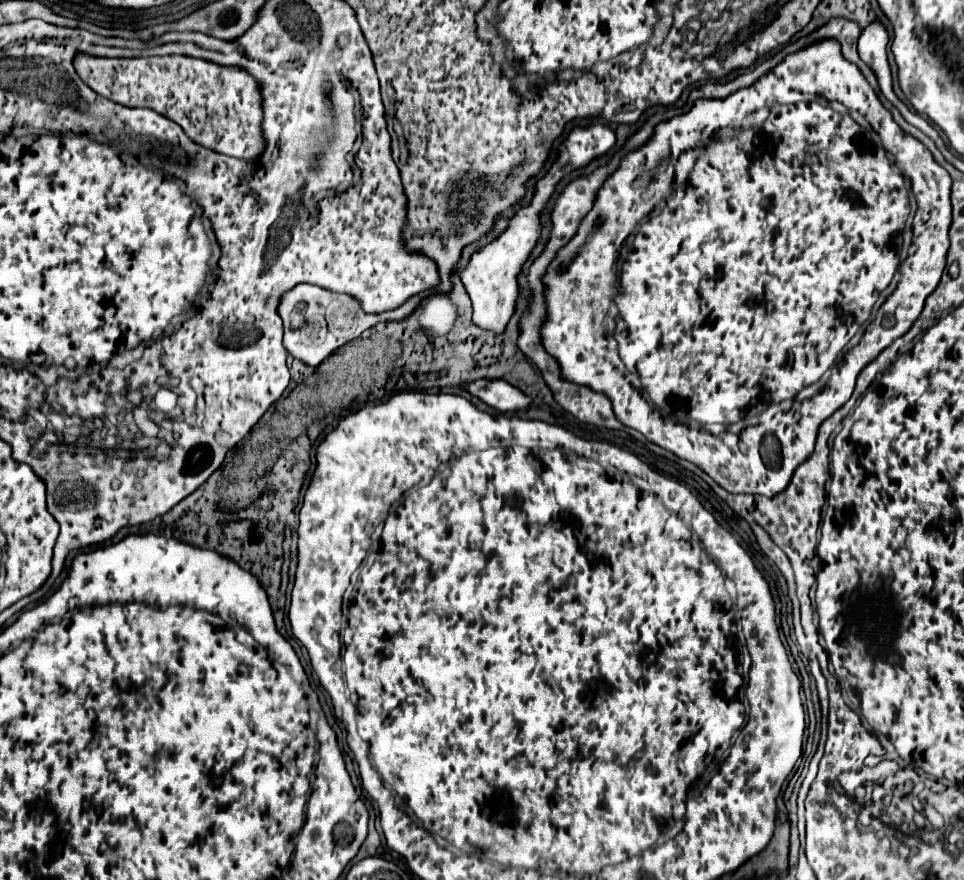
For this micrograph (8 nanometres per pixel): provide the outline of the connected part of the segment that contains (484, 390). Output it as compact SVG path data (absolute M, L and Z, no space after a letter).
M475 380L463 386L499 412L521 412L531 406L531 398L505 380Z

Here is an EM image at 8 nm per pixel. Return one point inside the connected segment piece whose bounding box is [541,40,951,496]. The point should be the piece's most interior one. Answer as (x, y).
(700, 280)

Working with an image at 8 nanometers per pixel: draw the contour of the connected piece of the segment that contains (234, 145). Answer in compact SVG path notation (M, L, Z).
M77 54L73 60L73 66L77 74L81 76L81 80L97 94L125 106L151 108L171 118L173 122L177 122L193 142L205 148L211 148L225 156L243 158L243 160L255 160L265 150L265 136L263 136L263 126L261 126L263 124L263 96L259 92L259 82L247 70L219 66L215 62L207 62L207 60L191 58L191 56L179 56L179 54L149 56L149 58L103 58L103 56Z

